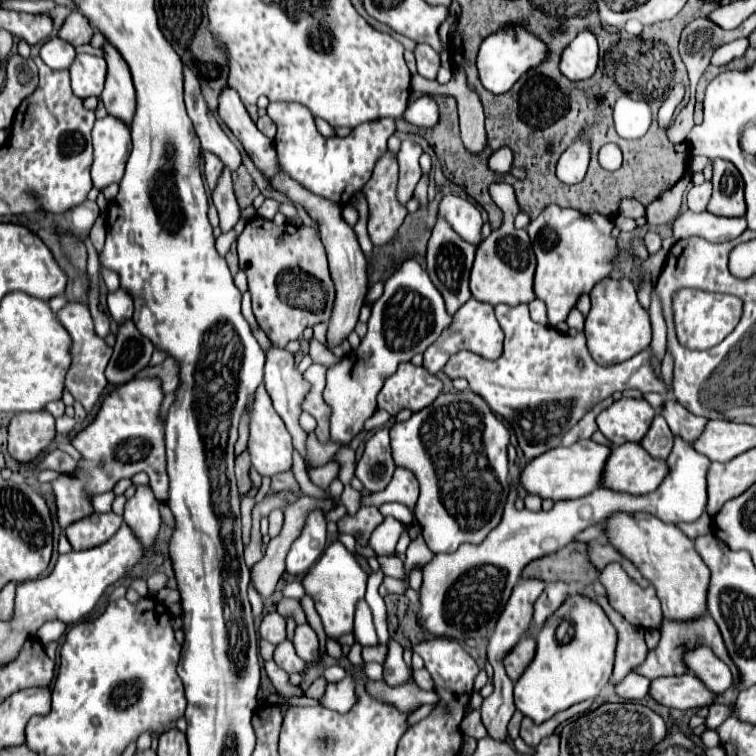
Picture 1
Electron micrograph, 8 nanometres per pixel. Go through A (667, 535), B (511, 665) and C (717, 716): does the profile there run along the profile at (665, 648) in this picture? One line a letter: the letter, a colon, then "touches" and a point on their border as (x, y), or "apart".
A: touches (684, 620)
B: apart
C: apart

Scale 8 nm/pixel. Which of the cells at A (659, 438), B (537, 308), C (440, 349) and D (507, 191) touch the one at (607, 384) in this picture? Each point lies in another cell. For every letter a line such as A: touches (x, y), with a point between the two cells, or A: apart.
A: apart
B: touches (534, 319)
C: touches (479, 354)
D: touches (510, 305)

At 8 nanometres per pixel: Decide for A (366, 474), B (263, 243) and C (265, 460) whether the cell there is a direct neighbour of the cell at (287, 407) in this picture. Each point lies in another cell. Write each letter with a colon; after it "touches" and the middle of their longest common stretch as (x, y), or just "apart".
A: apart
B: touches (277, 346)
C: touches (278, 414)

